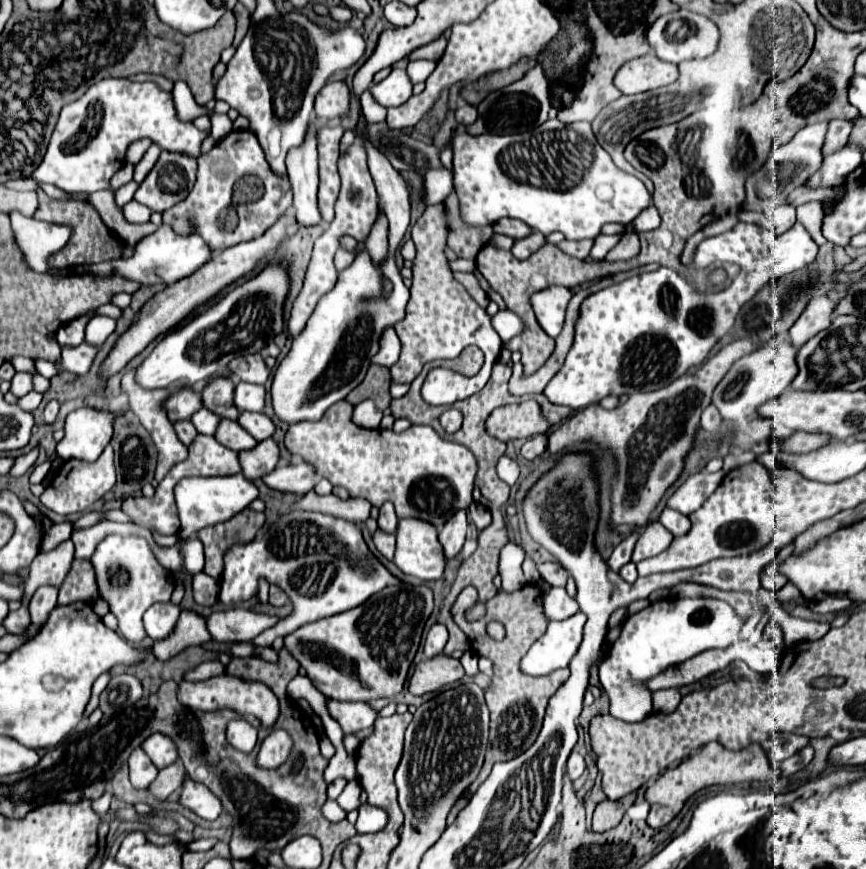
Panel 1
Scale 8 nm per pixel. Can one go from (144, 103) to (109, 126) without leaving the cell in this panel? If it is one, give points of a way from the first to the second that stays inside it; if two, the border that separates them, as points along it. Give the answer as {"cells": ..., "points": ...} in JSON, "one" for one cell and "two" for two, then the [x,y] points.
{"cells":"one","points":[[128,115]]}

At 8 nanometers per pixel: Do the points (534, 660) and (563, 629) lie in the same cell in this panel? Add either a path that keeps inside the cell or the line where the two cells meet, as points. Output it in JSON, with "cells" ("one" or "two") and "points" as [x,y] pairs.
{"cells":"one","points":[[550,646]]}

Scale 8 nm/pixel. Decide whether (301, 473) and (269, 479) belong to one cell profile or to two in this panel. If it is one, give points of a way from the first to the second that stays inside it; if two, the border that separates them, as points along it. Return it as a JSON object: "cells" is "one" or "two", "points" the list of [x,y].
{"cells":"one","points":[[285,475]]}

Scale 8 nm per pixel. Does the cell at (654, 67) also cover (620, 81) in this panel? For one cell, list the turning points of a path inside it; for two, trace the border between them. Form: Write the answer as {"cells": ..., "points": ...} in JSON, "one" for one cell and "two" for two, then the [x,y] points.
{"cells":"one","points":[[638,75]]}

